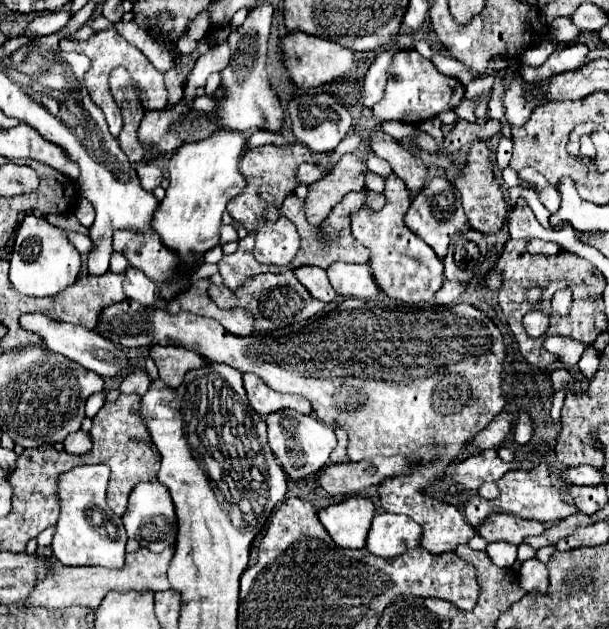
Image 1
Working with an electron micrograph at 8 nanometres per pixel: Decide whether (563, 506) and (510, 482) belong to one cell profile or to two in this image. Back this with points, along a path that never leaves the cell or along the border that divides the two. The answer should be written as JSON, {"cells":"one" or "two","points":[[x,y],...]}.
{"cells":"one","points":[[536,491]]}

